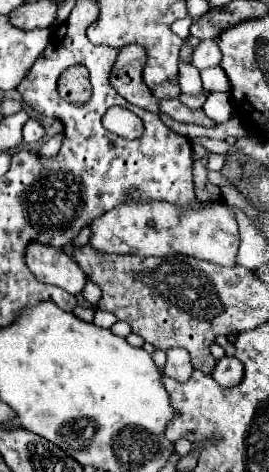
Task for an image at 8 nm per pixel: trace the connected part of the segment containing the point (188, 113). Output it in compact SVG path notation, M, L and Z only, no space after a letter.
M177 98L175 100L163 100L161 102L161 112L169 114L173 120L177 122L185 122L185 124L199 124L199 126L205 126L205 128L213 128L217 126L211 118L207 118L207 114L203 110L191 110L187 108L183 102L179 102Z

